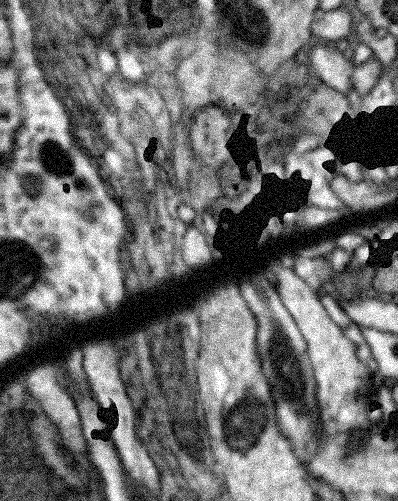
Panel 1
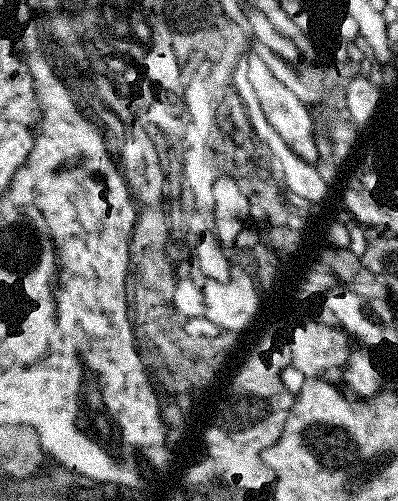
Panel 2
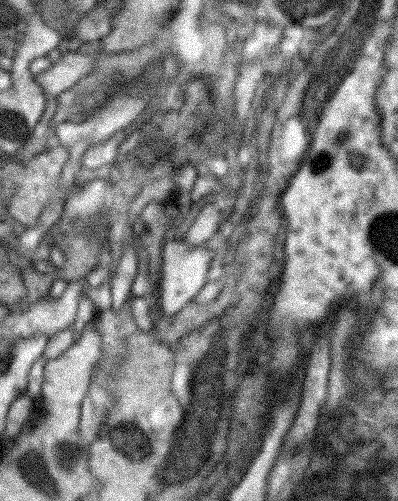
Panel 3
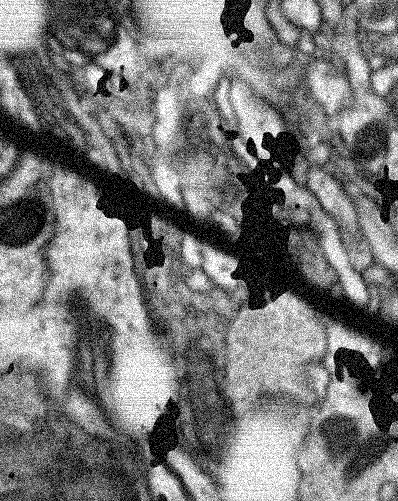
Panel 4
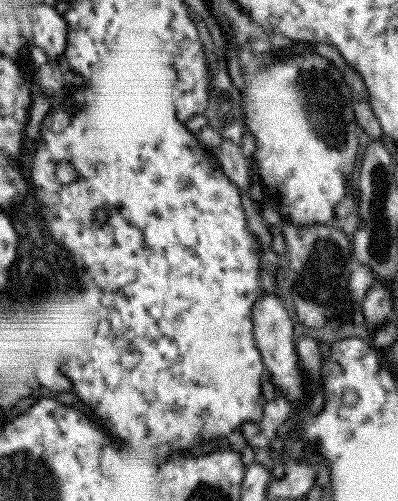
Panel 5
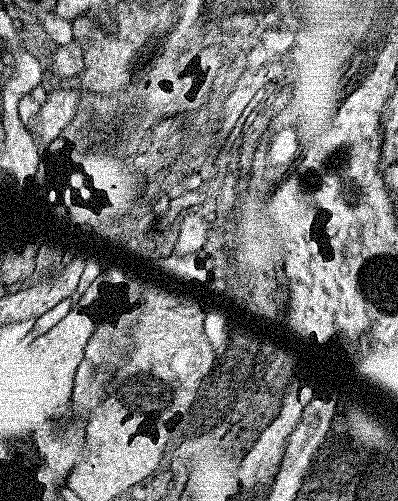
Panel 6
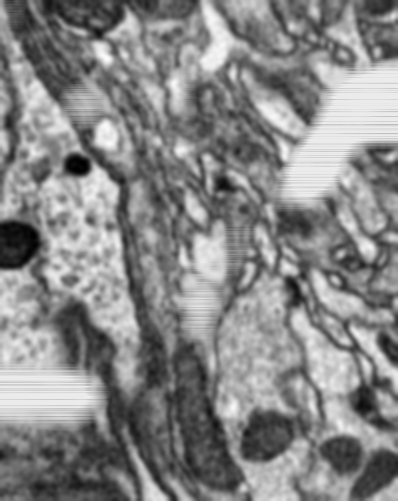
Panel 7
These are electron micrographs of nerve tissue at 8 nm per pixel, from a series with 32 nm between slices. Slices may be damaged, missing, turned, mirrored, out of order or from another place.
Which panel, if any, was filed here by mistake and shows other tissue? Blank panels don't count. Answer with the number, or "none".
5

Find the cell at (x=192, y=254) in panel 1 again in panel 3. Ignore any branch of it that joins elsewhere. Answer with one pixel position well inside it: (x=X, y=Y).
(x=203, y=229)

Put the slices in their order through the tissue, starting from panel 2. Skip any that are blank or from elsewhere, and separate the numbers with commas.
2, 4, 7, 3, 6, 1

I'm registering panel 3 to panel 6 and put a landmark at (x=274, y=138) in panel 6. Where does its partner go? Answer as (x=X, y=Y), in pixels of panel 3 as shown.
(x=284, y=133)

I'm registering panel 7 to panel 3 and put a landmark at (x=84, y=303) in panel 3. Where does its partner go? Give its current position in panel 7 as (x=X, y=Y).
(x=305, y=281)

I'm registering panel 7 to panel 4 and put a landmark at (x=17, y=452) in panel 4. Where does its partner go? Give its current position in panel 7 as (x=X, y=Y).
(x=9, y=467)

